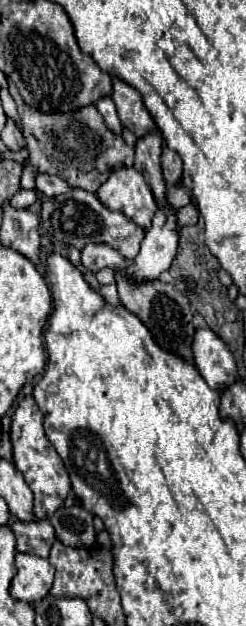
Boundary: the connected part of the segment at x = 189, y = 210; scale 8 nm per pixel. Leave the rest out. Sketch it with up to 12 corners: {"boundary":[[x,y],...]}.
{"boundary":[[193,203],[177,211],[177,221],[195,225],[199,211]]}

